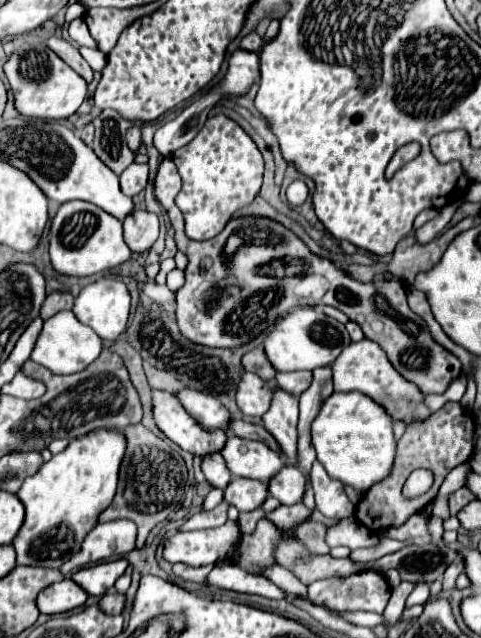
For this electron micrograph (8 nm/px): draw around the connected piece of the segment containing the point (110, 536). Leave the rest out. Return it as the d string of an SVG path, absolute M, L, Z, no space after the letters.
M118 519L110 523L96 525L94 531L84 539L82 549L62 565L62 573L72 573L88 563L98 563L112 555L122 555L134 549L136 525L128 519Z

